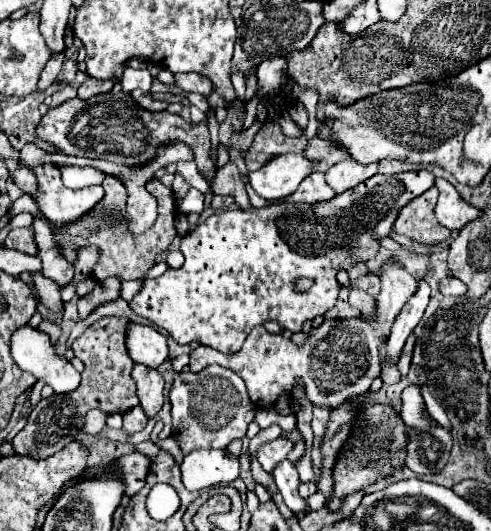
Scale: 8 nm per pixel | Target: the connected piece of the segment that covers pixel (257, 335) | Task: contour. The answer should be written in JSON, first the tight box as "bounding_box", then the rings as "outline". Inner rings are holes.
{"bounding_box":[189,263,419,409],"outline":[[[389,263],[383,267],[381,275],[381,291],[375,297],[377,313],[371,319],[363,317],[347,317],[347,319],[329,319],[325,317],[317,329],[311,329],[311,335],[305,343],[297,345],[283,335],[271,335],[263,325],[257,325],[245,339],[243,347],[237,353],[223,355],[211,347],[199,345],[191,351],[189,367],[191,371],[201,371],[205,365],[219,363],[227,369],[239,373],[245,381],[249,399],[255,407],[265,409],[271,407],[281,395],[291,393],[293,387],[303,385],[307,399],[317,407],[337,409],[343,403],[355,399],[357,395],[365,395],[371,381],[381,375],[381,357],[379,347],[389,337],[389,329],[403,309],[403,305],[415,295],[419,283],[413,275],[409,275],[401,265]],[[339,347],[351,347],[349,351],[339,351]]]}

